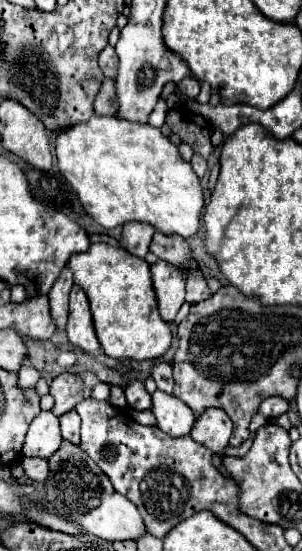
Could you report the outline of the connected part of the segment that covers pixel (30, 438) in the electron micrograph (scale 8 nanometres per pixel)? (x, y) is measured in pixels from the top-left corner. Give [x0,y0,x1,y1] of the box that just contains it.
[21,412,61,458]

